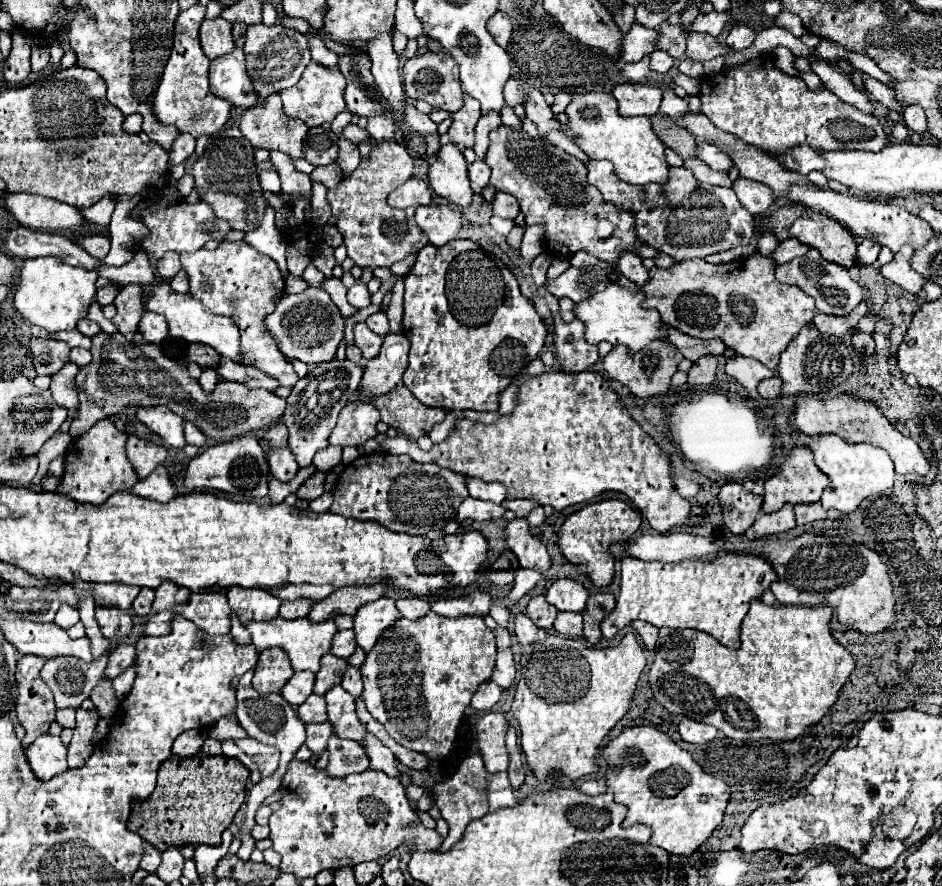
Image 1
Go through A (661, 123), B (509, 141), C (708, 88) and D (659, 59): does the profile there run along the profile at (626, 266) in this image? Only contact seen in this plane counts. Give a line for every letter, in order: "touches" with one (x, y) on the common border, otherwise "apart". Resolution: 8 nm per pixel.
A: apart
B: touches (619, 256)
C: apart
D: apart

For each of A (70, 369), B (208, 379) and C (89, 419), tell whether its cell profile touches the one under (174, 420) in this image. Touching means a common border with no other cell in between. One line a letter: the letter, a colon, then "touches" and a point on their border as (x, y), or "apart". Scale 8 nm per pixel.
A: apart
B: apart
C: touches (170, 410)

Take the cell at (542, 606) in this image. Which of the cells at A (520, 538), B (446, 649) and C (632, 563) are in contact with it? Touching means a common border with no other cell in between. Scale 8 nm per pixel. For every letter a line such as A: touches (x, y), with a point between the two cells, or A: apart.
A: apart
B: apart
C: apart

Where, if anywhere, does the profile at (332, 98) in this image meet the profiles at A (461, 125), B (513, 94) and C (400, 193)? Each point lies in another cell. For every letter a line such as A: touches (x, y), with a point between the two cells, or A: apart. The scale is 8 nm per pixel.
A: apart
B: apart
C: apart

